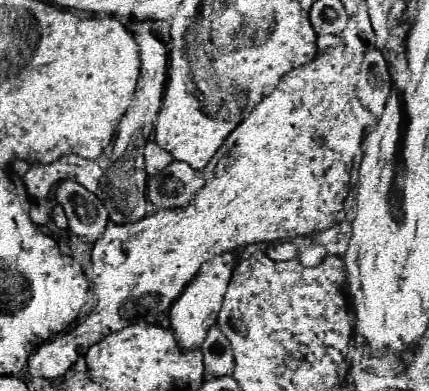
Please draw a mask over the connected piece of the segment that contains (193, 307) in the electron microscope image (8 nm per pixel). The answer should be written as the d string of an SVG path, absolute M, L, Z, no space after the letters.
M222 254L216 256L208 270L198 274L184 290L182 294L174 300L172 308L170 308L170 328L176 336L176 344L182 352L188 352L192 348L198 348L208 332L208 328L218 320L218 312L222 308L222 300L224 300L224 292L228 286L228 278L230 278L230 268L232 268L232 254Z

